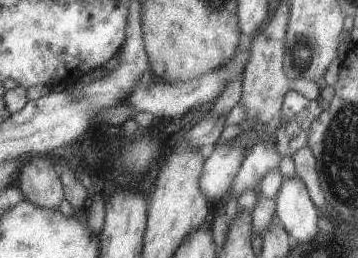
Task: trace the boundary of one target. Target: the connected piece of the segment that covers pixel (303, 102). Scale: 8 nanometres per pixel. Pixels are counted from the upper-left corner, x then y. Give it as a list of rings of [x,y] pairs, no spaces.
[[[289,90],[281,105],[281,119],[275,134],[275,147],[279,155],[291,155],[299,147],[307,146],[307,129],[312,119],[321,113],[324,103],[319,99],[308,100]]]

